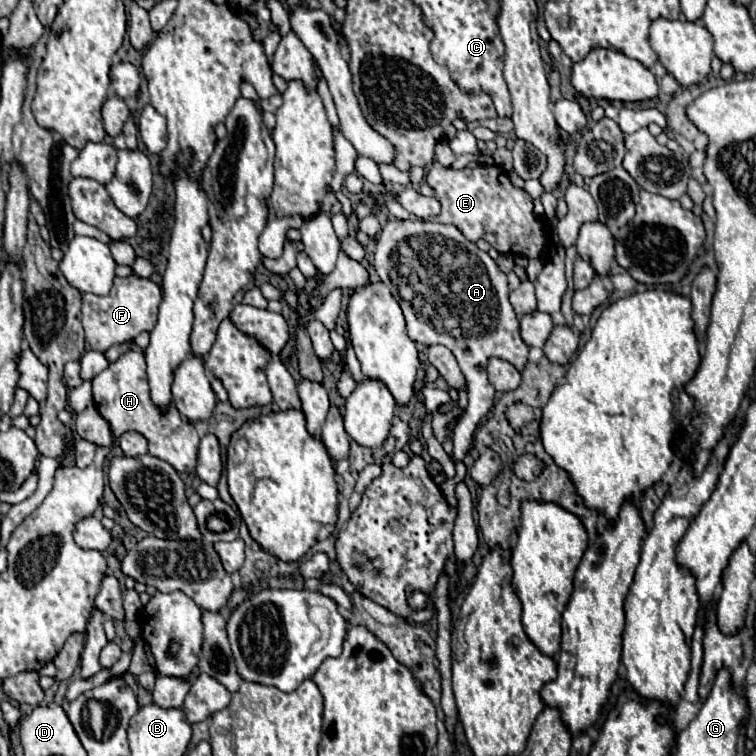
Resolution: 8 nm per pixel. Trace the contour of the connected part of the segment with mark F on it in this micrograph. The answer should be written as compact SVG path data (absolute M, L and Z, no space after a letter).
M126 276L114 278L114 286L108 296L82 294L82 326L86 332L86 342L96 352L106 352L112 344L132 342L140 332L152 332L158 320L158 306L162 302L160 288L146 278Z

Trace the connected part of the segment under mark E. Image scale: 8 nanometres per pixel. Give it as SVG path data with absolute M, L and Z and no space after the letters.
M434 160L426 172L426 184L430 188L434 188L434 198L442 204L442 212L430 220L436 220L440 224L454 224L470 242L478 242L482 238L492 248L496 248L500 254L520 254L520 256L526 256L528 260L540 258L544 254L548 240L550 240L548 222L534 214L534 198L526 190L512 186L508 174L502 168L478 164L474 168L454 170L454 168L442 166L440 162Z

